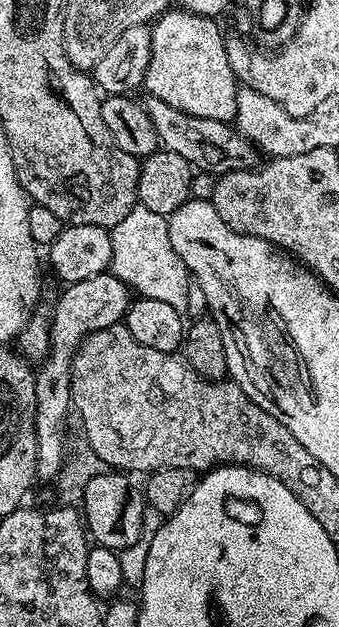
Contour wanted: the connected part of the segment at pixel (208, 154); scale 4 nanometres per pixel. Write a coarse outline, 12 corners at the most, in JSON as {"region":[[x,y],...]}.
{"region":[[147,96],[159,146],[213,175],[252,169],[260,151],[233,124]]}

